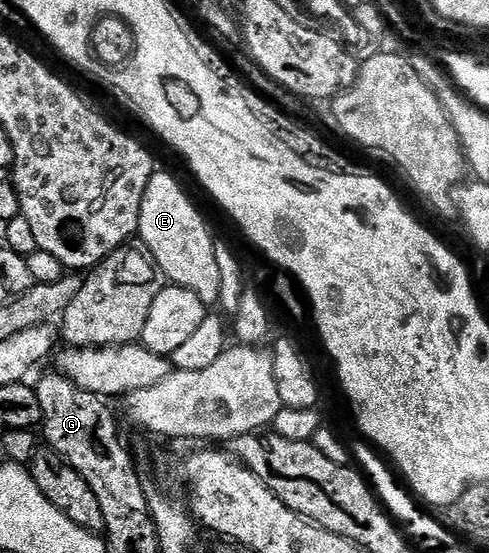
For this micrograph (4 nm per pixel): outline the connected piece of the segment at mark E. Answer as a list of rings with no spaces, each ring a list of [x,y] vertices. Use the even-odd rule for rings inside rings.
[[[163,169],[156,170],[145,189],[137,235],[138,238],[143,238],[142,246],[154,259],[155,266],[174,286],[197,293],[197,297],[201,297],[205,304],[218,304],[221,271],[214,251],[216,240],[211,237],[211,231],[207,228],[202,213],[195,208],[194,201],[183,192],[182,185]]]

